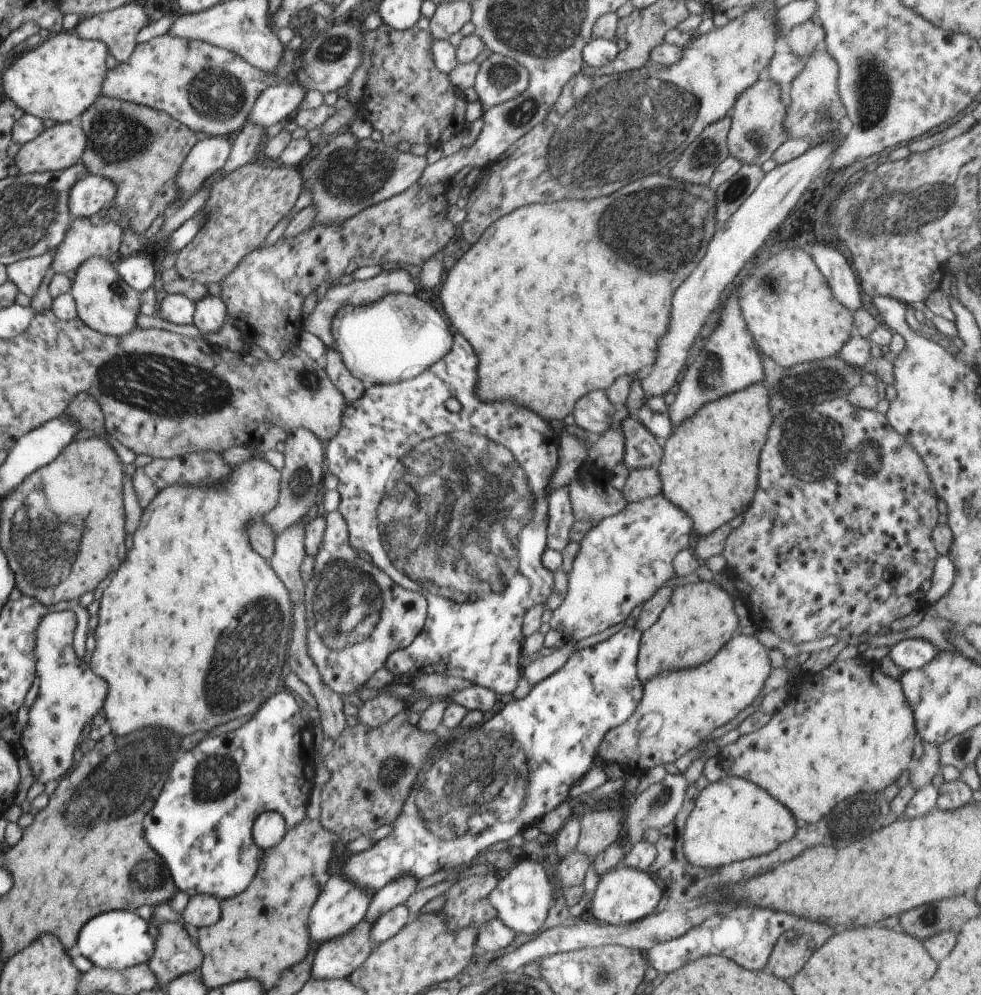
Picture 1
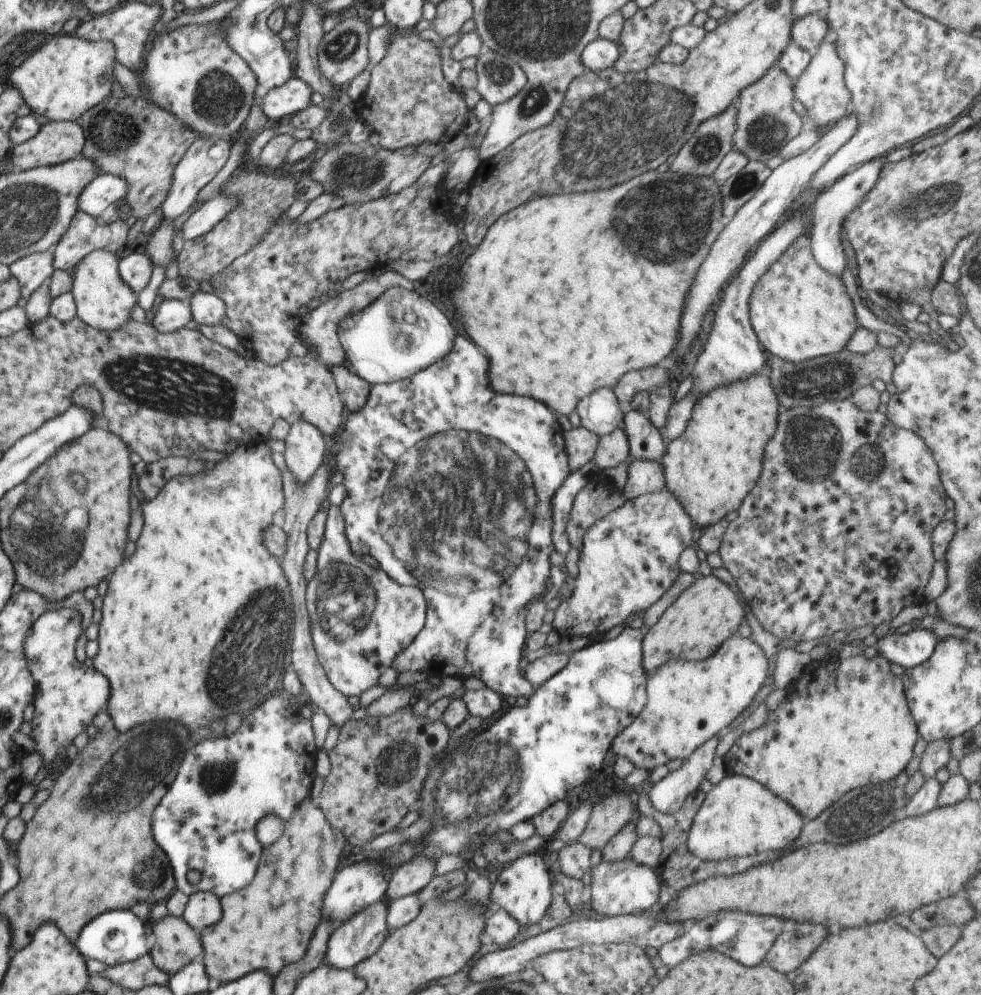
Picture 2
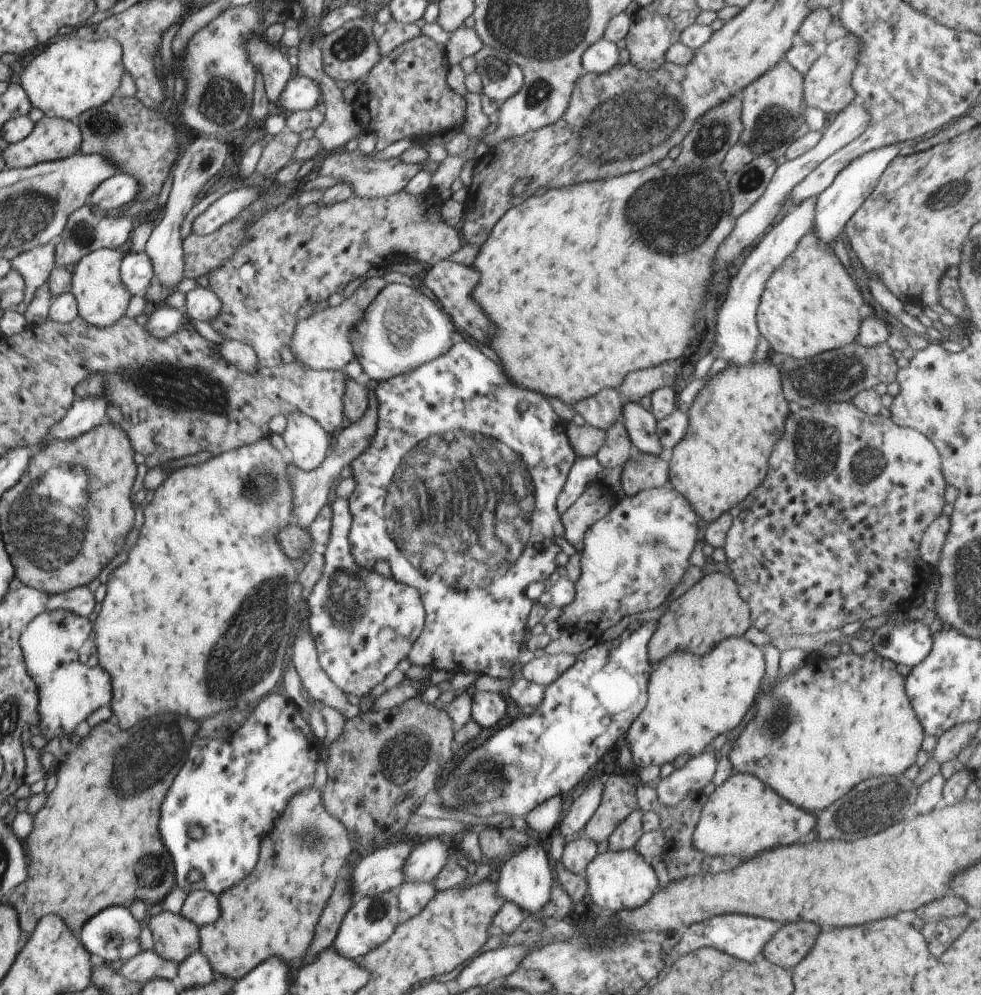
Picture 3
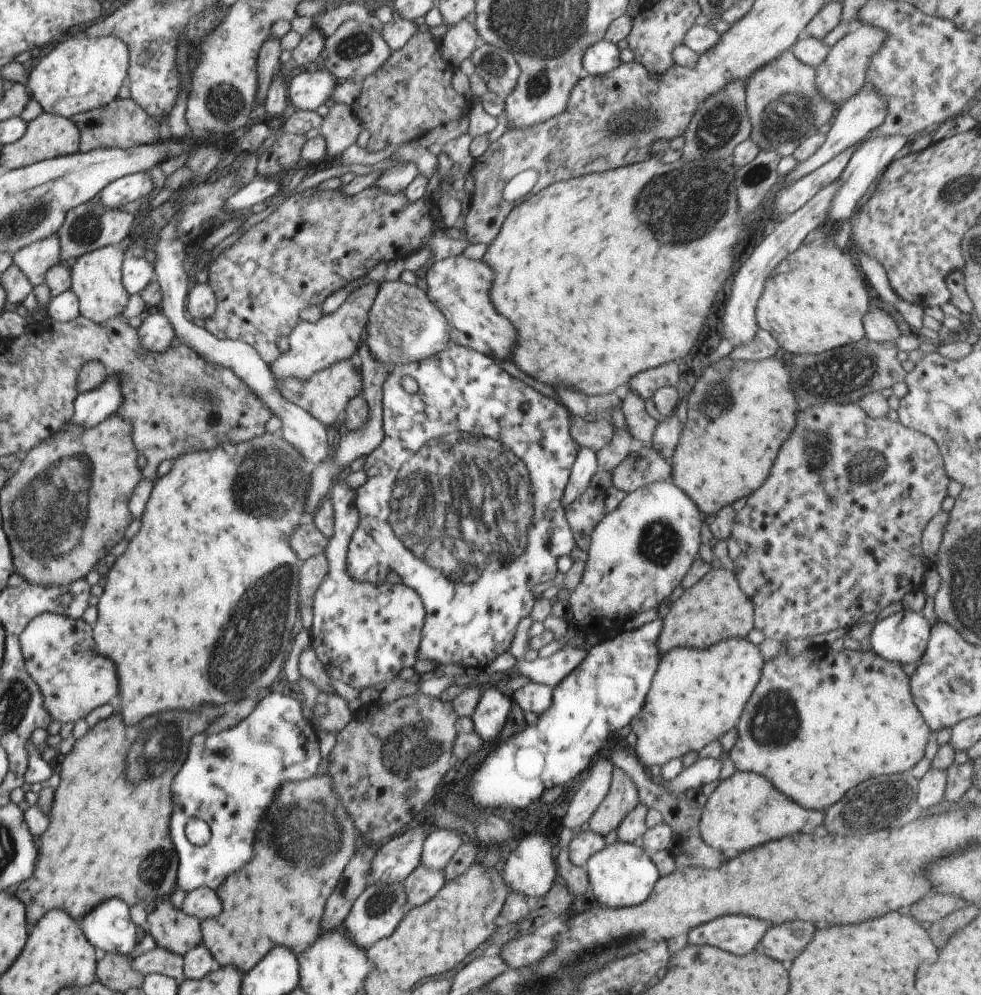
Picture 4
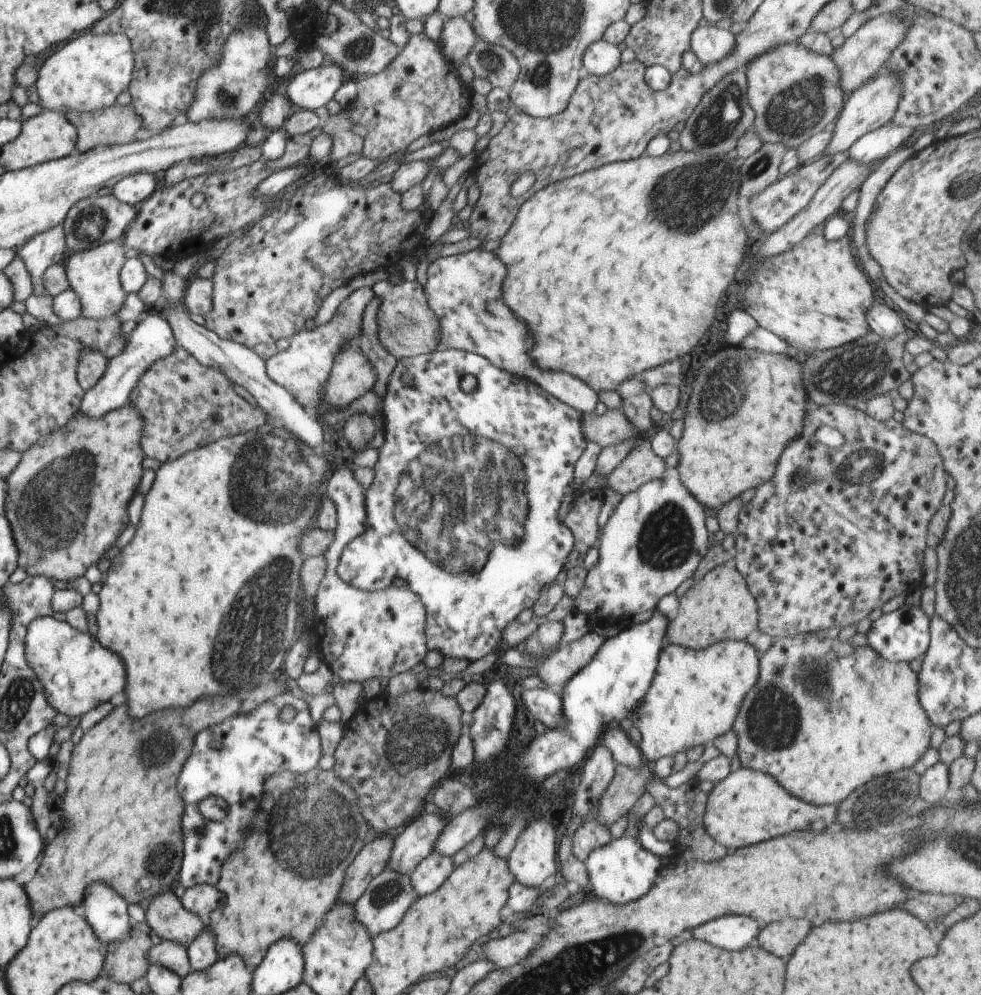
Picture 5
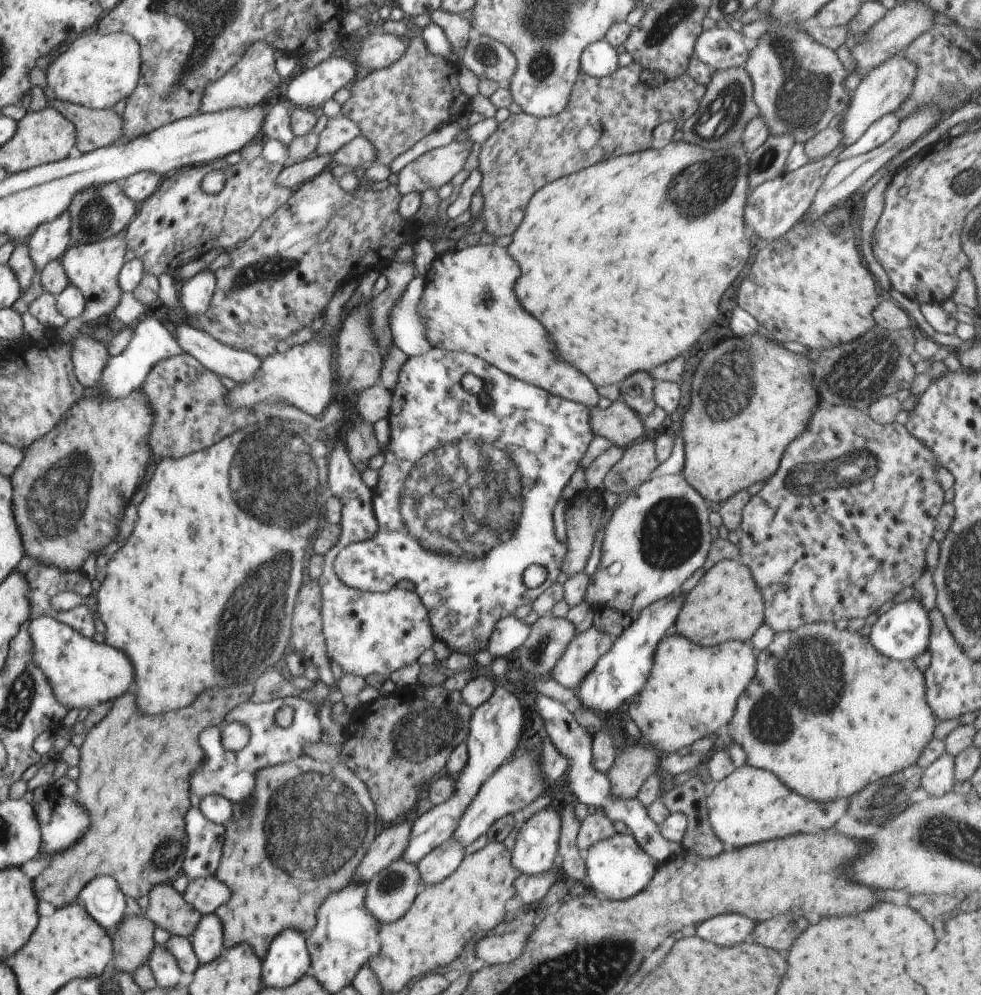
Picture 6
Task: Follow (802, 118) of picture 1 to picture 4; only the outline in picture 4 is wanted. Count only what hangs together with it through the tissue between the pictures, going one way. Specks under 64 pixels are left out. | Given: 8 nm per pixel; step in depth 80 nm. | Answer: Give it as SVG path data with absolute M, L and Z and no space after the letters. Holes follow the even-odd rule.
M868 24L858 25L834 46L821 65L816 66L816 86L821 92L821 97L829 98L833 104L842 105L856 93L864 90L868 85L867 72L871 58L882 48L886 40L886 32Z

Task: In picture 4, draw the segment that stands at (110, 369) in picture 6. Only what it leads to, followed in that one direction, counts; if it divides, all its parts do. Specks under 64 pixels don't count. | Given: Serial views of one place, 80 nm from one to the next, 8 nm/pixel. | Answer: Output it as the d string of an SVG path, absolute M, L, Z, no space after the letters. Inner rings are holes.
M160 312L145 314L142 319L142 325L137 328L140 344L146 350L154 350L156 353L166 352L176 334L170 320ZM108 376L102 386L86 393L80 393L74 402L74 414L69 419L70 426L94 428L106 418L116 414L122 404L120 376Z

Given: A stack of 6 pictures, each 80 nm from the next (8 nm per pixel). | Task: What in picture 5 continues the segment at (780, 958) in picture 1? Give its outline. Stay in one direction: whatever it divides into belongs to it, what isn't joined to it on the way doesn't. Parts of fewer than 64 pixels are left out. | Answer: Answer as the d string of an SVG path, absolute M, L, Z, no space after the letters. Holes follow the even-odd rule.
M790 917L764 926L766 928L762 928L758 934L758 942L764 950L768 950L776 956L790 956L794 952L794 948L810 932L810 922L794 920Z

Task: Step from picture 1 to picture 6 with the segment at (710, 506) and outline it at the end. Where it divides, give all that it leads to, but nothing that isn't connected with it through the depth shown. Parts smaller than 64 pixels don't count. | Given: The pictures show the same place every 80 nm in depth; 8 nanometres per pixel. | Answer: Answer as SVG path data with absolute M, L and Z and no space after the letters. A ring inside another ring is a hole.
M762 328L746 337L724 338L706 352L694 372L691 403L681 424L685 454L682 473L686 482L706 500L722 503L739 490L768 480L776 472L787 446L806 430L813 414L823 405L812 380L814 357L787 350Z

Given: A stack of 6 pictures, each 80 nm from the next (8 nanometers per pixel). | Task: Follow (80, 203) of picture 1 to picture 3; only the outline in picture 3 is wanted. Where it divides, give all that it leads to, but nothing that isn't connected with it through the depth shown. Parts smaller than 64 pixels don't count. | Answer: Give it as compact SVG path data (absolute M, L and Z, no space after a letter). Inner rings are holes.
M114 174L108 180L100 182L88 198L88 208L105 213L112 208L120 208L134 201L140 192L140 182L130 174Z

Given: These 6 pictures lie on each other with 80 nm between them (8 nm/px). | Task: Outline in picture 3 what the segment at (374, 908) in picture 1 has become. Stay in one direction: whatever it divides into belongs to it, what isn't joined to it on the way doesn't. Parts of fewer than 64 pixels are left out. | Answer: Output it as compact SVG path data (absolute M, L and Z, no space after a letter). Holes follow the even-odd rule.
M435 837L429 838L426 842L422 842L422 844L415 847L408 856L408 862L404 864L404 882L402 884L406 884L406 882L432 882L435 880L445 868L449 853L453 850L450 844L451 841L447 837Z

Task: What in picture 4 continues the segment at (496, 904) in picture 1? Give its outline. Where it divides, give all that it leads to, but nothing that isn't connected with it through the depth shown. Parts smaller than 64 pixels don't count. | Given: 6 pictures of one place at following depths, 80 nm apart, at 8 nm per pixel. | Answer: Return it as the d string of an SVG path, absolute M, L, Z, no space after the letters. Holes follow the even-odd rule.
M542 831L532 832L519 838L518 845L506 858L503 869L503 879L510 890L521 892L527 898L544 896L550 890L558 875L555 856L552 855L555 847L552 846L550 838Z

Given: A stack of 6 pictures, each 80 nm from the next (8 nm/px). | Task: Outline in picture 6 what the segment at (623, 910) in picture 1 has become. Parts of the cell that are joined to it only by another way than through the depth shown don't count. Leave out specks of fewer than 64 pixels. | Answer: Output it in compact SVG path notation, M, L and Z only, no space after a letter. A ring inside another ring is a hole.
M616 833L610 838L595 842L583 857L590 880L590 891L615 901L630 898L646 888L660 864L640 848L633 834L624 833Z

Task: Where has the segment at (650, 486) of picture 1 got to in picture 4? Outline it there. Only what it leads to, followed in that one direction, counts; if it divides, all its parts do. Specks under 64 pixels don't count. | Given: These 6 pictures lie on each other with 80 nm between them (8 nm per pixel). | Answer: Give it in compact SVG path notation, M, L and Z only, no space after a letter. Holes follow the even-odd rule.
M634 440L628 457L612 472L612 484L630 494L651 483L670 480L671 473L670 464L657 451Z

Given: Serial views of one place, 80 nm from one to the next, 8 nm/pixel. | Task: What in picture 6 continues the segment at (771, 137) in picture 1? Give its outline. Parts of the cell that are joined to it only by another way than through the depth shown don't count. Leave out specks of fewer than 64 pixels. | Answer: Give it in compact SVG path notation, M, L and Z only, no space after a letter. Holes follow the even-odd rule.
M779 20L774 24L776 29L764 33L758 40L756 46L749 52L745 69L750 75L753 84L753 99L758 105L760 115L766 121L770 135L779 135L797 128L808 130L824 130L835 115L845 114L851 102L850 96L842 96L844 92L845 79L848 76L847 70L838 59L836 51L820 44L808 34L808 30L800 29L794 22Z

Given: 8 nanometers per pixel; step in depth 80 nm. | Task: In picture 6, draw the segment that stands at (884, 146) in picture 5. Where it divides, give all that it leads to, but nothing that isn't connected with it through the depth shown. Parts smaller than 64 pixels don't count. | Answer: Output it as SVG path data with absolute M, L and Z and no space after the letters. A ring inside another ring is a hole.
M895 112L881 116L856 142L840 151L841 157L861 155L884 144L898 130L899 121Z

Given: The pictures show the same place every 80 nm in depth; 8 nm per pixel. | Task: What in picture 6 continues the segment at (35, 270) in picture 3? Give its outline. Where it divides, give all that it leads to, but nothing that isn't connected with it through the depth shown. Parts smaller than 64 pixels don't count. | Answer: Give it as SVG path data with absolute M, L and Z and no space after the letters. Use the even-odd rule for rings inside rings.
M69 210L61 212L53 221L43 223L28 239L30 256L37 272L53 260L60 260L71 246L71 216Z

